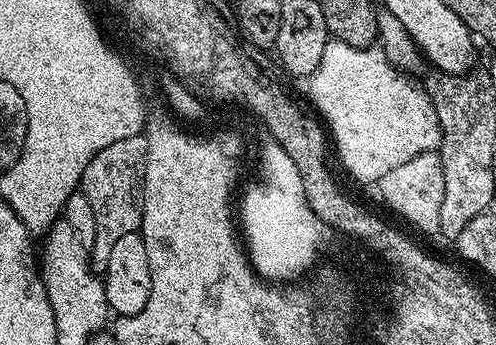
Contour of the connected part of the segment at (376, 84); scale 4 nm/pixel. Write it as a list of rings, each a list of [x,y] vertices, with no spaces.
[[[331,40],[326,43],[317,72],[308,79],[314,106],[324,122],[326,117],[329,137],[333,145],[334,142],[338,145],[338,154],[347,172],[362,182],[377,183],[385,174],[392,172],[392,168],[412,160],[417,154],[429,154],[439,149],[442,129],[433,97],[401,77],[403,75],[390,65],[381,48],[359,48]]]

